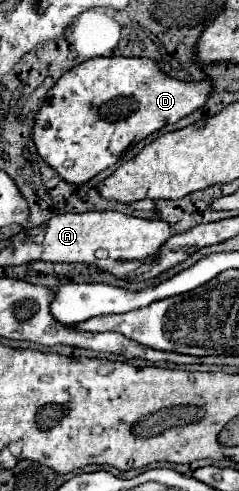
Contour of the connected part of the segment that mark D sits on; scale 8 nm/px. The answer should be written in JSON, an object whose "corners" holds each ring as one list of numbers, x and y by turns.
{"corners":[[91,58,65,72,47,92,31,138,37,154,69,184,85,184,101,170,113,166,133,142,189,116,209,96,209,80,185,84,161,76,149,58]]}

